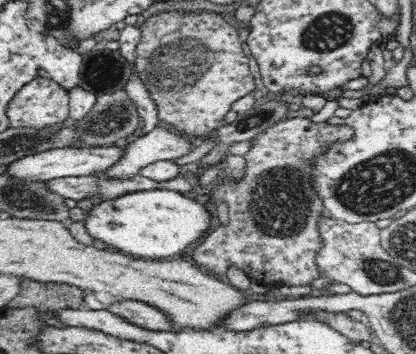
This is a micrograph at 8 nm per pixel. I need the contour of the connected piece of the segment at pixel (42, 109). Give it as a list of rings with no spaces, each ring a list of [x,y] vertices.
[[[35,76],[8,103],[6,114],[12,128],[46,128],[69,120],[69,92],[51,78]]]

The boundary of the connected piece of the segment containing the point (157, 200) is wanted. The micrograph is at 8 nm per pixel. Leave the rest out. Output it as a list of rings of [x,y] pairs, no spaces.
[[[141,190],[124,194],[114,200],[103,200],[98,206],[90,210],[90,214],[85,216],[86,231],[90,233],[92,239],[101,240],[109,248],[128,252],[128,256],[144,256],[144,259],[164,260],[166,256],[180,254],[182,250],[190,248],[194,242],[198,242],[204,234],[210,230],[212,225],[213,212],[210,212],[205,205],[194,200],[193,195],[184,195],[173,190]]]

